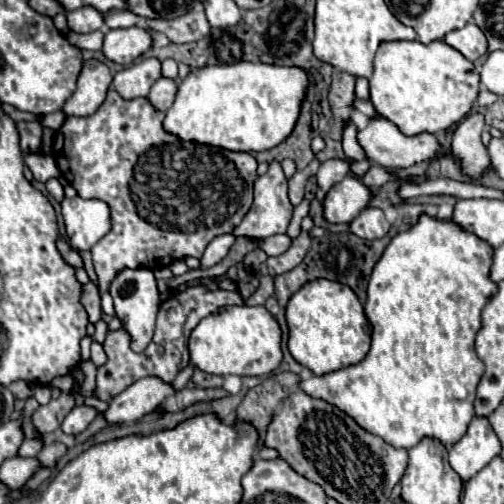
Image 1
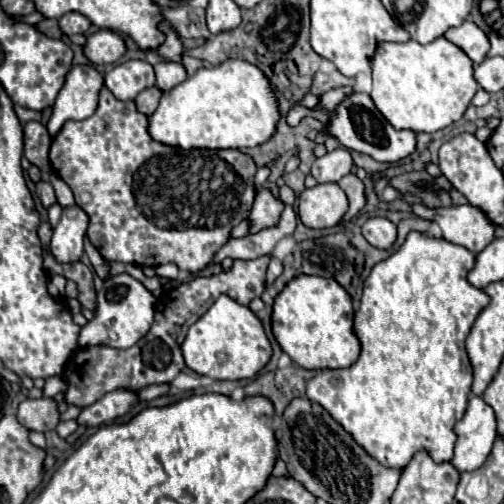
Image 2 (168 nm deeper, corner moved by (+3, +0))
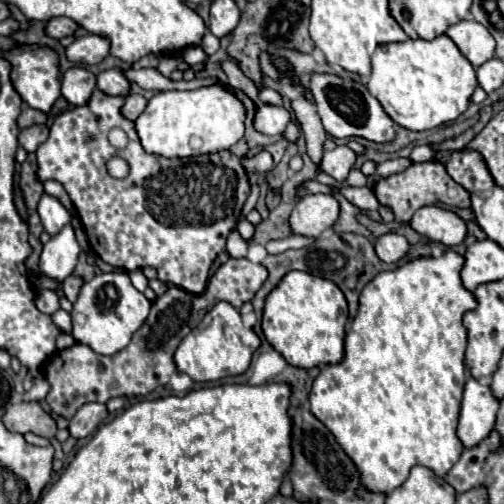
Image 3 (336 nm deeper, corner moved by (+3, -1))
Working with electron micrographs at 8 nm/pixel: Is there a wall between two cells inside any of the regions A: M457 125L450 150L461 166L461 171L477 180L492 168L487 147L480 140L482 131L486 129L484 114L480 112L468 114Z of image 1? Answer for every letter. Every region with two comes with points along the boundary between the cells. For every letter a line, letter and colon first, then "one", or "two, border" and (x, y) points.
A: one

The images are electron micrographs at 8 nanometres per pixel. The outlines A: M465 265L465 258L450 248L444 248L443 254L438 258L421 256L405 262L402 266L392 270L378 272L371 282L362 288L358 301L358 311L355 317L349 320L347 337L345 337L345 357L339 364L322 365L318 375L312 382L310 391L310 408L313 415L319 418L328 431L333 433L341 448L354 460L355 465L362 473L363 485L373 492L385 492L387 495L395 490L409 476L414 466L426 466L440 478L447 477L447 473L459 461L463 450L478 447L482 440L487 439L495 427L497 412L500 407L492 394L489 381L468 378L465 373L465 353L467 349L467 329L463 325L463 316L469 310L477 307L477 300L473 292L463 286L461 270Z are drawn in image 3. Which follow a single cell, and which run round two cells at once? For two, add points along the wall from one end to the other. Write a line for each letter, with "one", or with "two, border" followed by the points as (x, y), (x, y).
A: two, border (468, 378), (463, 386), (455, 429), (456, 437), (464, 449)

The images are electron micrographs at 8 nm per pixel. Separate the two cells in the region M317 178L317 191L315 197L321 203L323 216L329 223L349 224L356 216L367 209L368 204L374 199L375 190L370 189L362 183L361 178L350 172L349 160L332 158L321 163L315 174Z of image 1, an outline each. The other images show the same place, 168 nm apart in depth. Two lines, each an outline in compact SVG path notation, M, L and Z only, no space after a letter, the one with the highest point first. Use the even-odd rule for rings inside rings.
M332 158L321 163L315 177L317 178L317 191L315 197L320 203L326 198L326 194L330 188L346 175L351 174L349 160Z
M348 174L335 183L321 203L323 216L329 223L349 224L356 216L367 209L374 199L375 190L362 183L361 178Z

